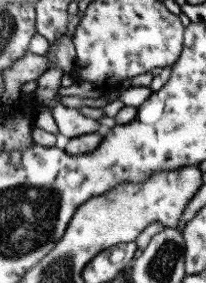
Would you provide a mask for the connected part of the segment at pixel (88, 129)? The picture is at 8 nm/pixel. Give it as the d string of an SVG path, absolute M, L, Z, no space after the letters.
M53 103L50 108L60 135L74 138L96 131L103 131L99 121L83 116L76 108L68 108L60 103Z

